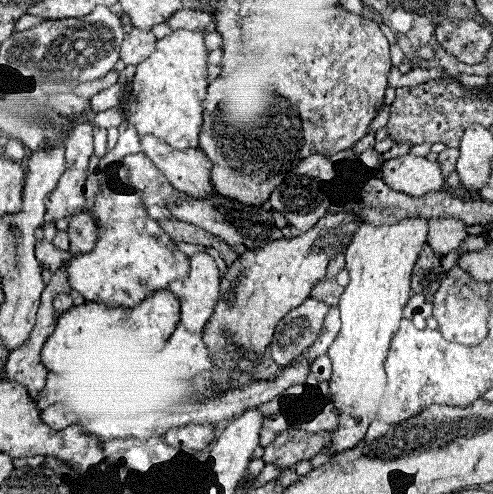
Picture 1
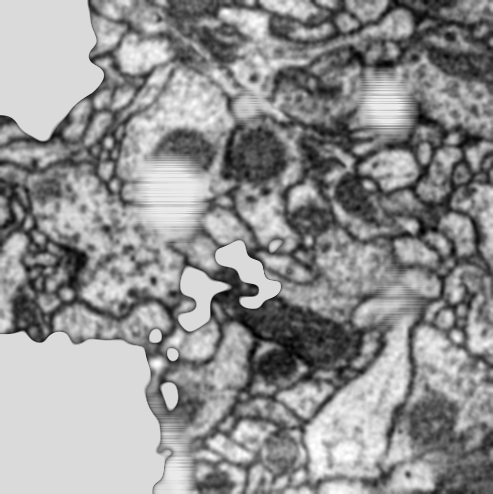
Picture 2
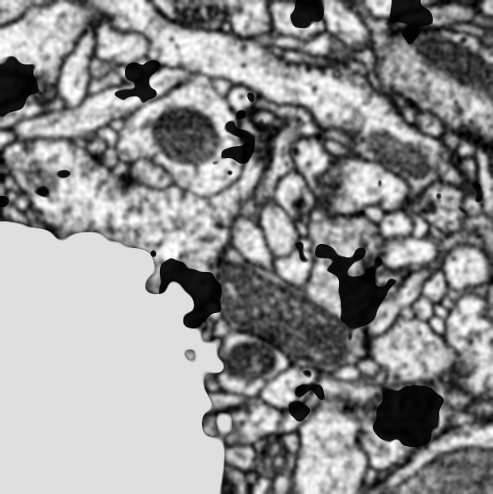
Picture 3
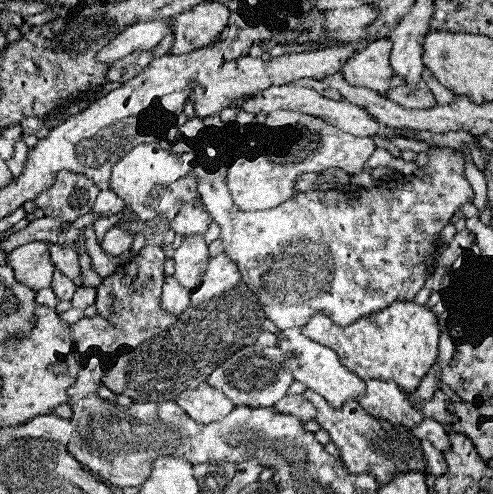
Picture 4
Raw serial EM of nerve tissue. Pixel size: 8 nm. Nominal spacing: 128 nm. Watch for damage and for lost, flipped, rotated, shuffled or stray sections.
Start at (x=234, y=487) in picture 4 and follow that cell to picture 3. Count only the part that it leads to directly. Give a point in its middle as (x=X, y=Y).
(x=243, y=457)

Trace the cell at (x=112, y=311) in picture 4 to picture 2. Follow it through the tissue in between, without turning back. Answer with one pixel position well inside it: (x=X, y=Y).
(x=311, y=318)

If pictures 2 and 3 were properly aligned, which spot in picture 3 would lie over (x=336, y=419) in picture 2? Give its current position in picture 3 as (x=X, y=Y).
(x=327, y=410)

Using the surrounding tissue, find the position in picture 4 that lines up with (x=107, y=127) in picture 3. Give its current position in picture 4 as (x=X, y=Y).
(x=381, y=139)

